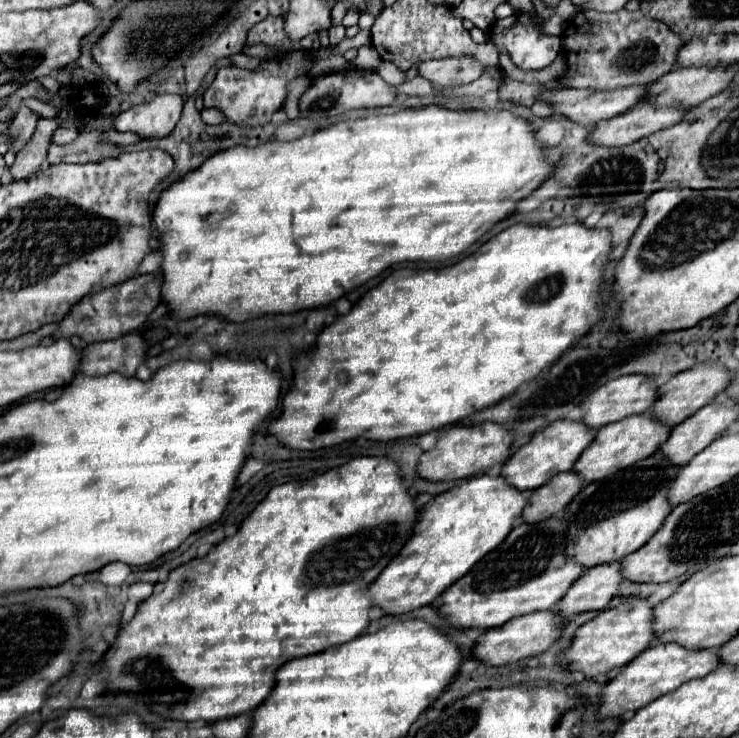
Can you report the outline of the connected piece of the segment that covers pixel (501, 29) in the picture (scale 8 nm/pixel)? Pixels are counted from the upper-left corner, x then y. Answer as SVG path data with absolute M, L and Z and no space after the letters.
M523 13L495 21L487 35L519 69L543 69L555 61L561 49L559 37L543 35Z

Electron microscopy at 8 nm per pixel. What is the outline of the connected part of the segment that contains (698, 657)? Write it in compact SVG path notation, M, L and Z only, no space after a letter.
M665 643L657 647L645 649L641 655L637 655L621 673L611 677L607 685L601 689L601 705L597 719L607 719L607 717L625 717L629 713L635 713L637 709L645 707L647 703L655 701L657 697L663 697L683 683L705 677L711 669L719 667L719 649L703 649L703 651L687 651L685 647L679 647L675 643Z

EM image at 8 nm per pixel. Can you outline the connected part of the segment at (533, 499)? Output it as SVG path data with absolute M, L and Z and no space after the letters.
M573 471L555 475L553 479L549 479L547 483L543 483L539 489L531 493L531 497L527 499L527 507L523 509L521 521L539 523L563 511L563 507L567 507L567 503L579 493L581 485L583 481Z

